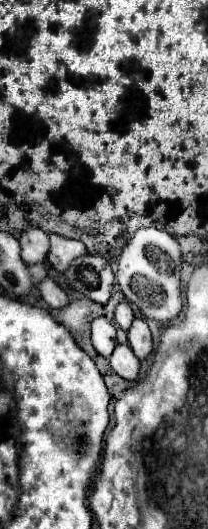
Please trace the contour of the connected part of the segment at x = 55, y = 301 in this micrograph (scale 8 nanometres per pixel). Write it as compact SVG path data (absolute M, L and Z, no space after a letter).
M43 279L39 285L37 285L41 297L45 299L45 303L53 309L63 309L69 305L69 297L67 293L53 281L53 279Z

